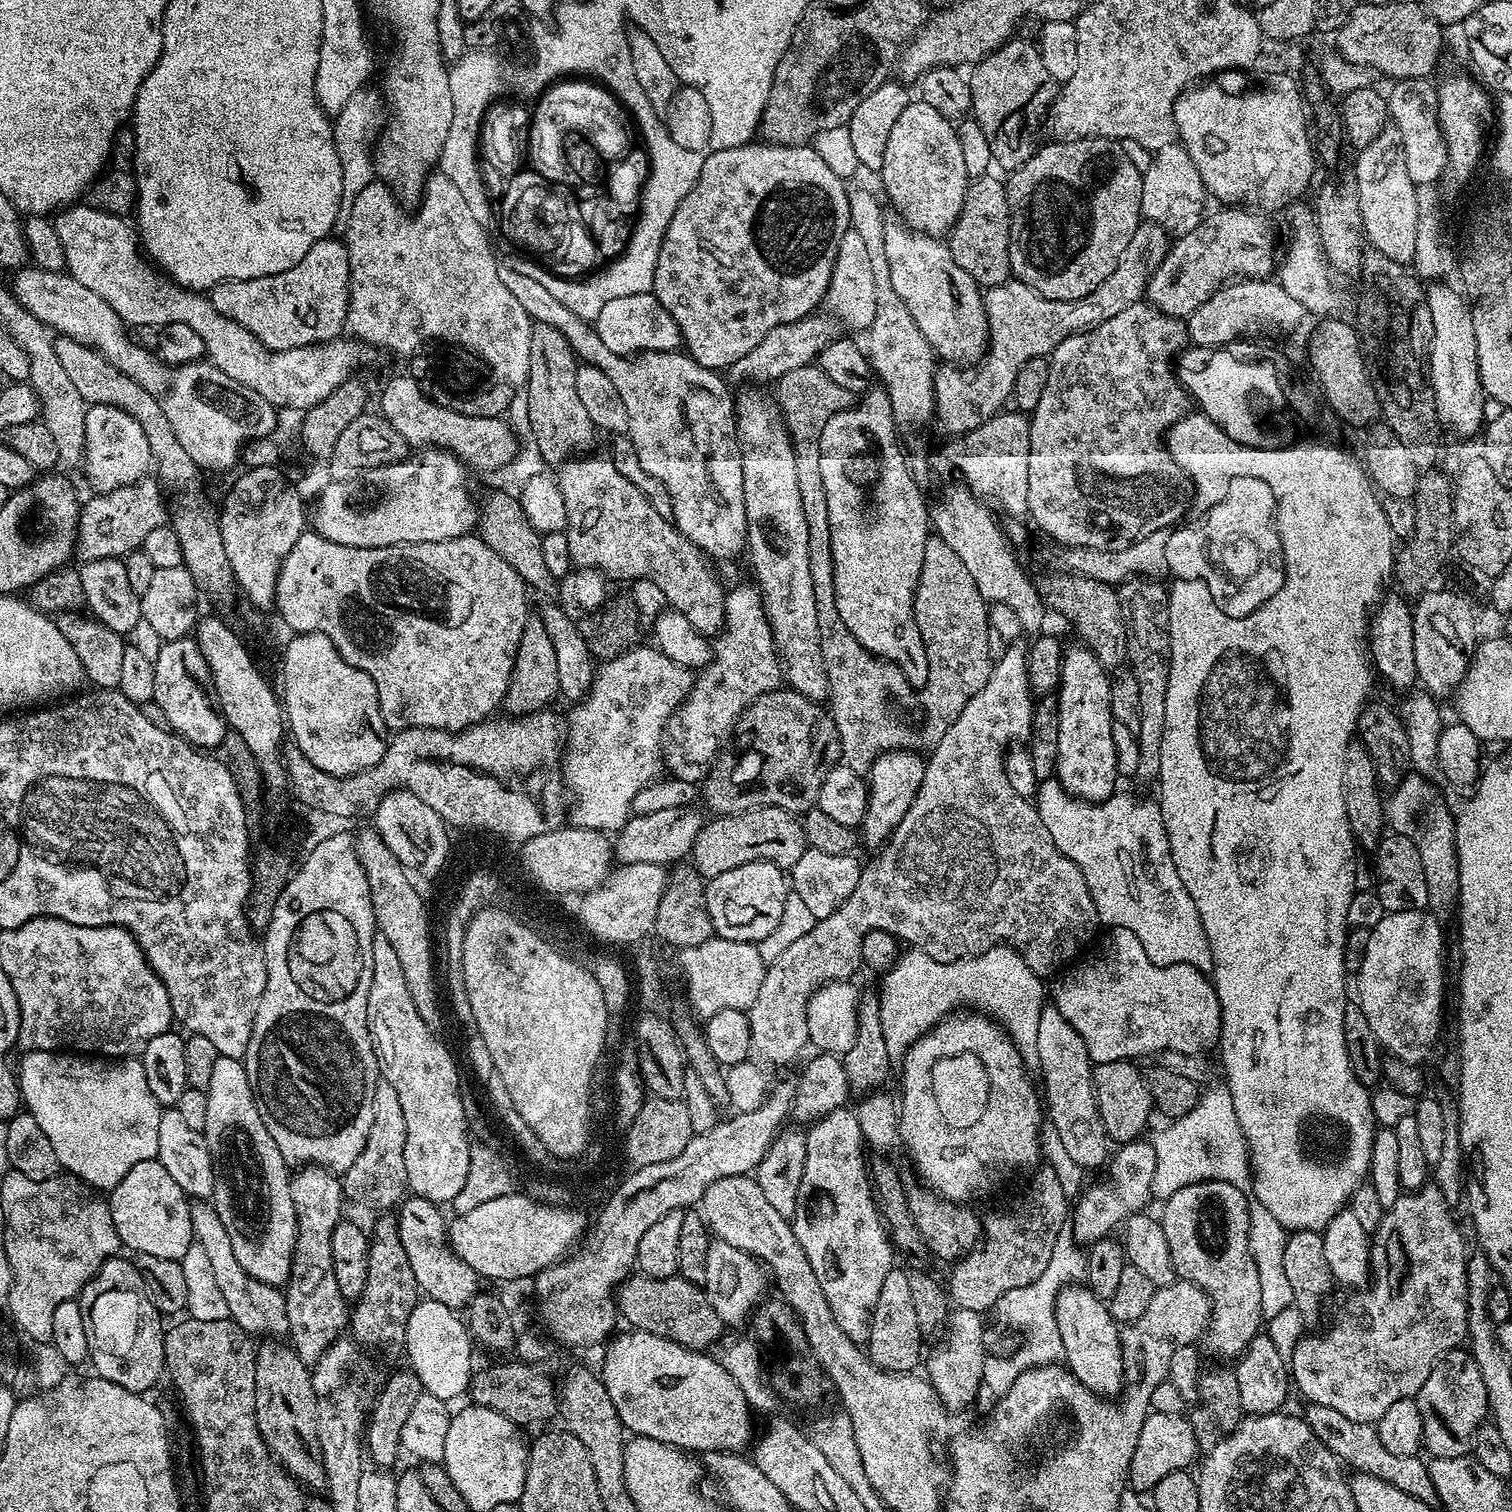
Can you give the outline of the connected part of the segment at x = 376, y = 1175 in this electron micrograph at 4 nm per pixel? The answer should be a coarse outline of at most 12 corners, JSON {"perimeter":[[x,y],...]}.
{"perimeter":[[381,1079],[374,1126],[342,1176],[345,1197],[395,1209],[408,1187],[406,1118]]}

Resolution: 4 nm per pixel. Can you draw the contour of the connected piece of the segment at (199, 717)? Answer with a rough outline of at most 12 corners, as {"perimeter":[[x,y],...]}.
{"perimeter":[[195,639],[154,652],[154,703],[194,748],[230,730]]}

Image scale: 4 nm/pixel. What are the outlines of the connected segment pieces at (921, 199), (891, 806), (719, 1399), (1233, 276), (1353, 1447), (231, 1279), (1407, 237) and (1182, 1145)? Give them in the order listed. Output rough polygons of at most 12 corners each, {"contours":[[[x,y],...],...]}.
{"contours":[[[913,99],[878,179],[893,213],[947,237],[970,183],[953,121]],[[883,752],[868,769],[863,847],[883,848],[922,786],[925,757]],[[622,1332],[604,1382],[632,1436],[740,1454],[753,1409],[715,1355]],[[1224,206],[1169,247],[1152,276],[1187,319],[1225,284],[1275,271],[1274,232]],[[1309,1403],[1302,1418],[1349,1469],[1430,1505],[1428,1464],[1390,1454],[1375,1424]],[[193,1203],[231,1320],[253,1338],[287,1337],[283,1291],[242,1270],[215,1204]],[[1402,130],[1359,149],[1354,179],[1371,247],[1415,258],[1417,185]],[[1227,1087],[1151,1137],[1153,1197],[1203,1180],[1251,1193]]]}

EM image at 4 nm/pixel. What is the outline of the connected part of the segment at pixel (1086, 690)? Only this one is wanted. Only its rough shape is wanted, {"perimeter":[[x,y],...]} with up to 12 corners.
{"perimeter":[[1063,653],[1055,779],[1080,800],[1117,791],[1109,669]]}

